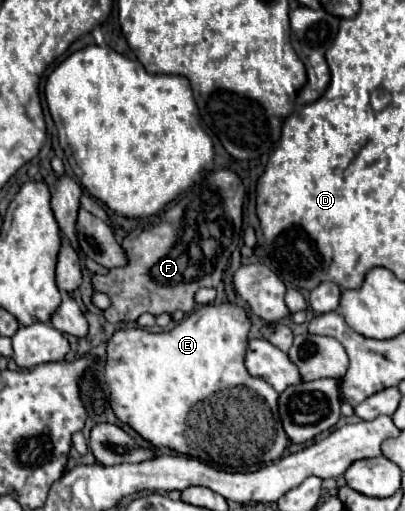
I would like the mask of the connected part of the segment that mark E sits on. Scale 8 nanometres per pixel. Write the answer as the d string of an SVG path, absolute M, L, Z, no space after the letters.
M207 304L201 306L199 310L187 314L179 324L175 324L171 330L165 332L147 332L139 326L125 326L113 332L113 336L107 340L107 362L105 362L105 382L109 386L111 392L111 408L117 414L117 418L125 424L129 424L137 434L141 434L143 440L149 440L153 446L157 448L173 448L179 450L187 456L199 456L201 460L207 460L211 464L219 464L219 466L231 466L231 468L241 468L241 466L253 466L259 462L271 462L281 458L289 438L283 430L281 418L279 418L279 394L273 390L271 384L267 384L263 378L251 378L251 374L247 374L245 368L245 354L247 354L247 338L249 338L249 330L251 330L251 318L245 312L243 306L237 304Z

